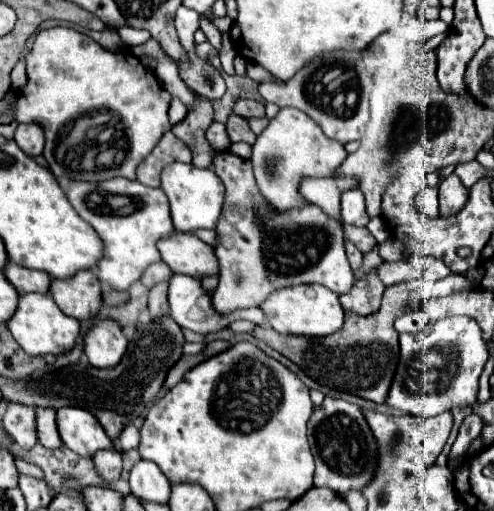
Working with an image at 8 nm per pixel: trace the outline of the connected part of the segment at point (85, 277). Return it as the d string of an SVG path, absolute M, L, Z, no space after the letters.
M80 271L68 281L52 279L50 295L68 317L78 321L96 317L102 307L100 279L92 271Z

